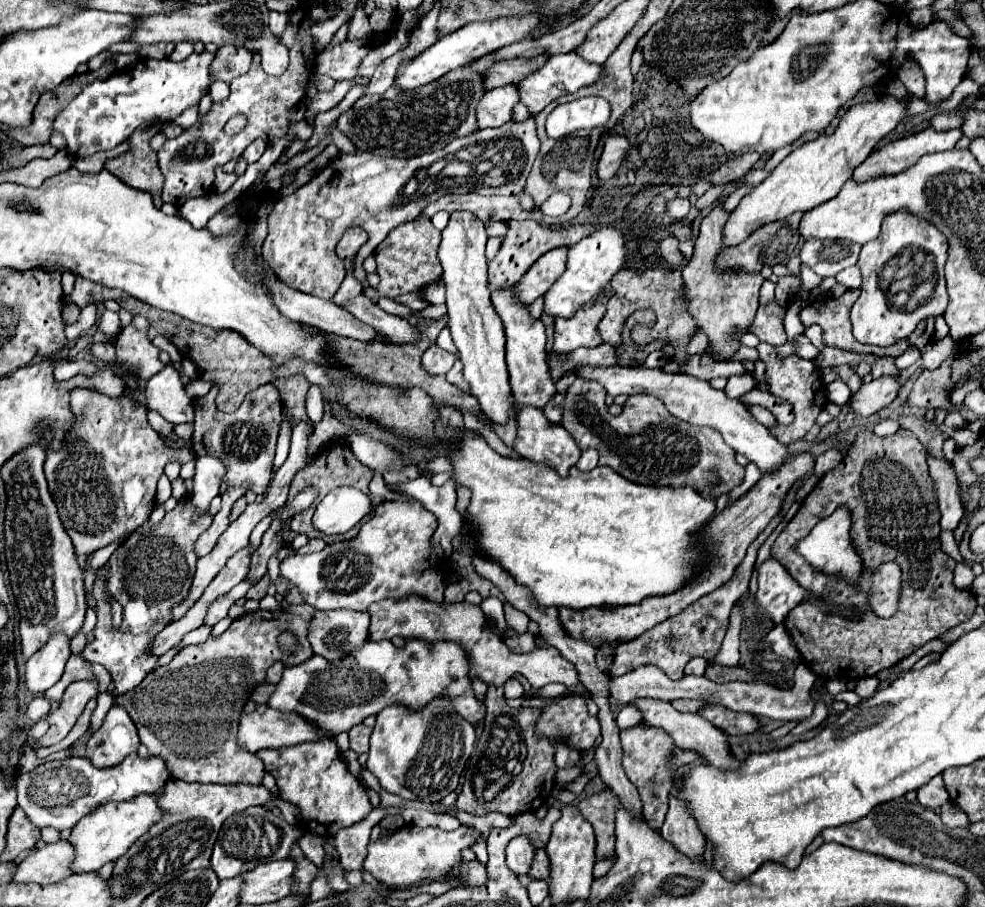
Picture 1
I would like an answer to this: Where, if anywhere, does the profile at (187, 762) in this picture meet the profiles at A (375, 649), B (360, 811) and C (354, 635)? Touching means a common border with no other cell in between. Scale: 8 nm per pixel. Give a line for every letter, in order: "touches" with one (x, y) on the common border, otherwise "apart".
A: touches (299, 662)
B: touches (260, 761)
C: touches (307, 632)

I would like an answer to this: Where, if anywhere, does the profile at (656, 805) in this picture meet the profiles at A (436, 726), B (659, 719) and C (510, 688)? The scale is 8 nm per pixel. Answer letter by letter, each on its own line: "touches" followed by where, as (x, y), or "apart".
A: apart
B: touches (673, 740)
C: apart

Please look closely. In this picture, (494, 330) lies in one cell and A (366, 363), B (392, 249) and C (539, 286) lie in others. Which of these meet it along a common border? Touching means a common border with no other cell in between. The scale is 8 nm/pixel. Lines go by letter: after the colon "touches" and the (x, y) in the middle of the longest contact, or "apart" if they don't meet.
A: touches (476, 398)
B: touches (437, 256)
C: apart

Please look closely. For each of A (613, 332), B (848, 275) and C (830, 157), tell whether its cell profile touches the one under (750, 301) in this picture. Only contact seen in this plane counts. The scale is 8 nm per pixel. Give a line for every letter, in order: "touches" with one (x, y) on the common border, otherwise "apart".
A: touches (686, 301)
B: apart
C: touches (722, 230)

